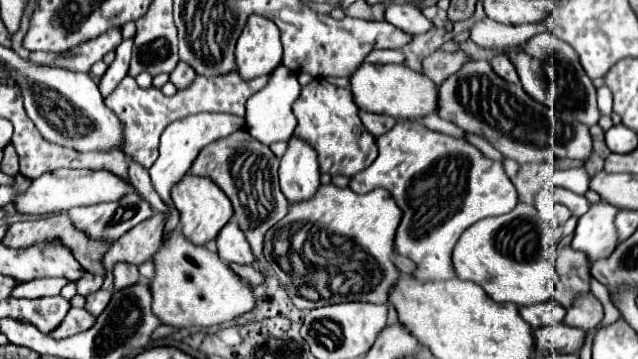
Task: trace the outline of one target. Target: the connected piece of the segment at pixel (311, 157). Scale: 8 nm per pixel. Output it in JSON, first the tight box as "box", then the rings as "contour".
{"box":[280,137,320,203],"contour":[[[298,137],[288,141],[288,149],[280,159],[280,187],[288,203],[308,201],[320,187],[320,171],[316,151]]]}

